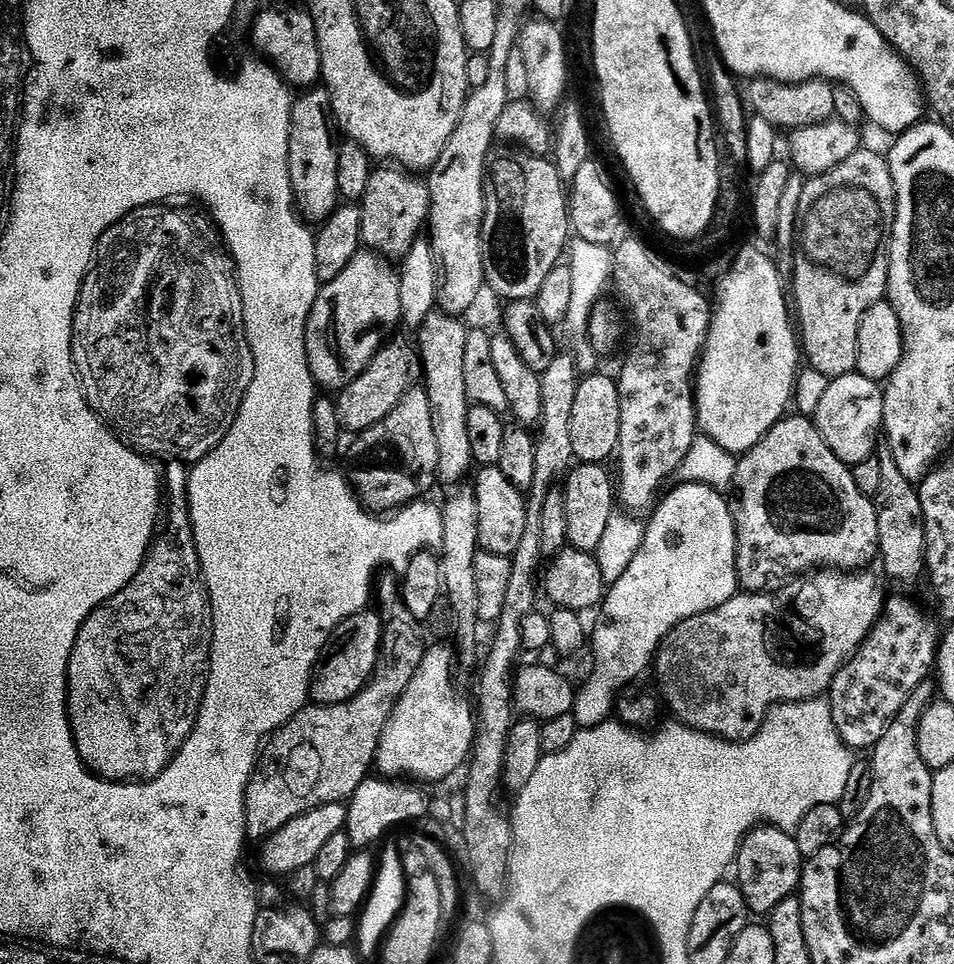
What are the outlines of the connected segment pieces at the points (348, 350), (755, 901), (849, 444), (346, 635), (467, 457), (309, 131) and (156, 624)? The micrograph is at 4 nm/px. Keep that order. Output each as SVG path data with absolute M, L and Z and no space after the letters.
M361 250L350 258L350 264L330 283L323 285L310 310L310 318L304 327L304 356L308 359L308 365L312 371L312 379L323 389L339 390L345 388L374 358L374 354L385 343L386 336L380 331L391 324L401 323L400 311L402 301L398 298L398 286L400 278L393 261L387 256L373 250Z
M757 826L745 836L740 843L740 850L736 853L734 861L735 883L738 885L742 898L746 902L749 913L767 917L787 896L793 895L800 887L800 876L804 872L806 857L798 850L798 842L791 832L783 832L781 828L771 826Z
M854 371L836 380L829 380L826 394L814 417L816 429L826 438L826 446L849 466L873 459L877 451L876 439L881 439L884 427L884 388L879 383Z
M365 610L346 618L332 631L328 637L328 645L324 647L312 672L312 687L310 700L312 704L341 704L354 698L372 679L376 670L376 660L380 656L380 639L384 633L385 621L373 610Z
M434 310L418 325L420 340L418 351L422 365L422 386L428 391L432 417L434 418L434 438L438 438L438 473L456 480L468 467L473 467L470 437L466 418L469 403L466 398L466 382L462 375L462 362L466 351L469 329L459 315L443 310Z
M312 86L292 102L290 114L290 186L299 215L305 221L323 222L341 203L338 190L338 125L332 115L332 99L327 88Z
M172 462L172 464L168 468L168 484L166 480L166 488L168 488L172 493L168 496L168 529L165 530L164 533L157 535L155 537L154 543L149 547L146 555L143 557L142 563L140 565L140 571L135 573L132 577L132 581L125 588L120 591L118 597L118 603L120 603L120 616L116 616L116 603L115 599L109 598L105 604L100 605L99 608L95 608L94 611L90 614L90 618L86 618L84 620L84 625L82 626L82 630L78 634L78 638L74 641L71 641L72 653L70 654L70 658L66 662L66 675L68 678L68 687L66 689L66 695L68 698L68 721L72 723L72 737L76 740L76 749L78 750L78 754L82 758L82 762L86 767L88 767L88 771L99 776L102 780L110 780L113 782L143 782L145 780L150 780L152 777L157 776L163 768L168 767L168 763L171 762L172 757L176 755L177 752L180 751L182 745L187 741L189 732L193 731L194 728L194 710L199 709L202 704L202 693L204 690L204 685L206 683L206 665L210 660L210 648L206 643L206 625L210 620L210 600L206 595L206 589L202 583L202 572L201 572L201 562L198 558L198 554L196 553L196 542L194 539L194 529L190 523L190 513L186 507L186 500L181 493L185 491L188 487L188 477L186 475L186 468L183 463L180 462Z

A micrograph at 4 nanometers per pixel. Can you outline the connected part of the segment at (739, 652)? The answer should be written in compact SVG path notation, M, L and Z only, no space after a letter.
M816 570L803 578L793 579L792 582L792 588L782 589L777 596L772 590L744 592L731 596L722 606L698 614L694 618L686 618L681 624L674 626L674 630L670 630L670 634L664 639L660 651L656 654L654 673L656 672L656 680L660 683L660 696L668 703L669 710L676 715L673 717L679 723L685 724L687 728L693 728L696 732L707 732L710 736L718 736L721 740L733 742L749 740L760 731L762 722L777 704L793 704L823 697L832 687L832 679L838 674L838 670L852 659L870 634L870 630L884 614L886 592L880 589L879 582L868 573L868 570Z

